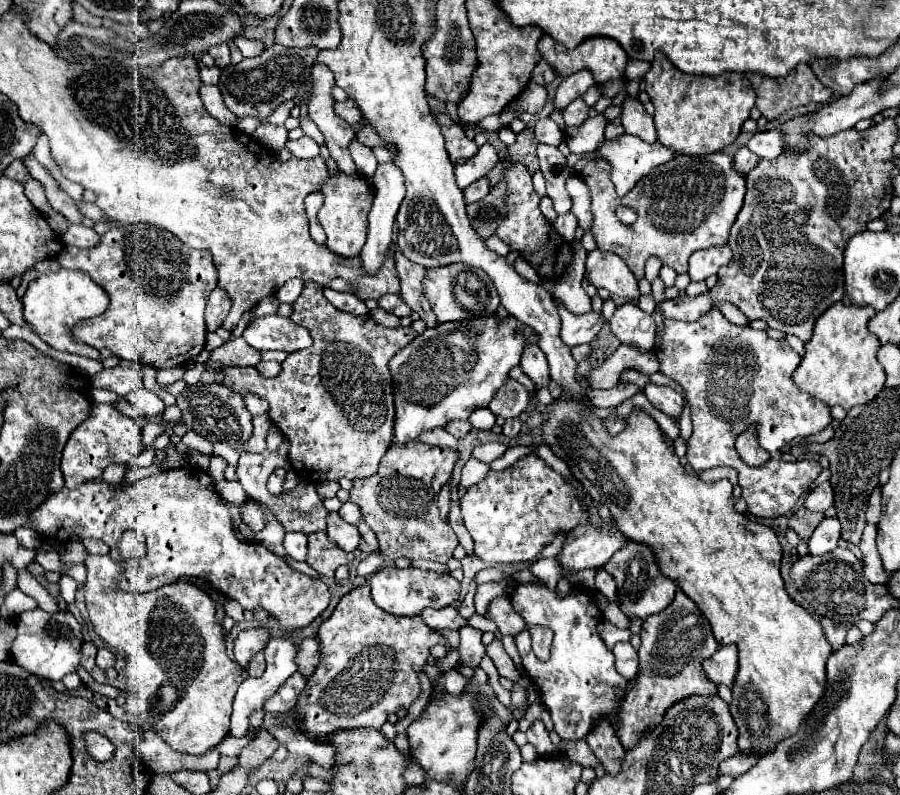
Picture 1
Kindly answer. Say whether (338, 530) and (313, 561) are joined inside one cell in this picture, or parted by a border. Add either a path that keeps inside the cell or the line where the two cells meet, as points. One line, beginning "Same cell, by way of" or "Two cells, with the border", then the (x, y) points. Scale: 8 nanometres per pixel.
Two cells, with the border (326, 530), (326, 533), (329, 535), (329, 538), (340, 549), (343, 549), (347, 552), (353, 552)

